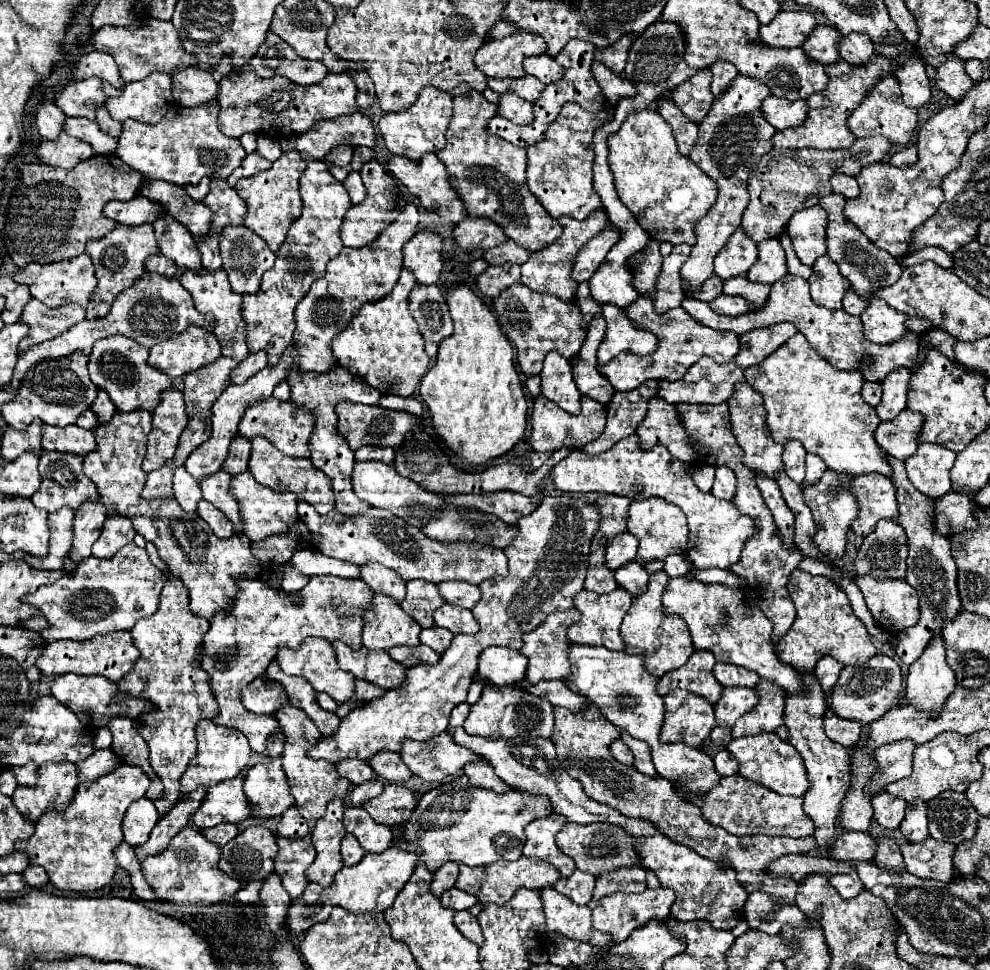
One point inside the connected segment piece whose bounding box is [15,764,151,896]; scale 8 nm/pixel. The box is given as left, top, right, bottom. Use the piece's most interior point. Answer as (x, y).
(75, 845)

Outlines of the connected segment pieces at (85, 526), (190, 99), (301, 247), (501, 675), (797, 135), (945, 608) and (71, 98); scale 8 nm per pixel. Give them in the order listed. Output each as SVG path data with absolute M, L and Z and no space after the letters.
M95 500L95 504L85 504L79 512L75 512L73 546L71 546L71 554L69 554L69 560L73 564L79 564L81 560L91 556L91 546L99 538L105 518L107 518L107 514L99 500Z
M187 68L187 72L179 72L179 76L171 76L171 80L173 98L181 106L197 108L215 102L219 96L219 82L207 68Z
M323 160L307 162L307 168L301 174L301 200L303 214L291 224L287 238L277 252L275 266L263 274L257 294L243 296L243 318L247 322L249 352L265 350L269 354L269 366L277 364L283 348L287 348L287 344L291 342L295 330L295 306L309 292L313 280L323 276L327 262L339 256L343 248L343 242L339 238L339 226L347 208L351 206L347 190L339 180L329 174Z
M487 648L479 656L477 674L489 680L495 686L521 682L525 676L527 658L519 654L519 650L511 648Z
M913 48L913 50L899 54L895 60L891 60L891 58L887 60L885 56L873 56L873 60L869 60L863 68L855 68L855 66L847 64L845 60L829 64L827 72L829 72L831 80L829 80L827 88L823 92L815 92L811 98L807 98L807 104L809 104L807 120L801 126L779 130L773 136L773 146L775 148L791 148L791 150L799 150L799 148L845 150L845 148L849 148L855 140L853 132L847 128L849 114L861 106L863 98L877 86L875 82L879 82L887 74L895 74L895 66L901 66L909 60L921 60L919 48Z
M893 458L891 466L895 468L893 486L897 490L897 502L899 502L899 512L901 512L897 522L905 528L907 546L909 546L905 582L917 590L919 610L921 610L919 622L897 634L899 646L895 648L895 654L905 664L911 666L921 656L921 652L927 648L927 644L935 636L941 636L943 622L953 620L961 612L961 598L959 598L959 590L957 590L957 566L955 566L955 560L951 556L951 542L947 536L943 536L935 530L935 498L921 494L911 484L911 480L905 474L903 462Z
M99 78L69 82L61 92L57 92L57 106L67 116L85 116L89 120L95 120L103 100L103 82Z

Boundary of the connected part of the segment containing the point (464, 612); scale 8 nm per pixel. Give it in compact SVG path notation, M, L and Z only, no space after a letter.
M443 604L433 612L433 620L437 626L447 628L453 634L475 634L479 632L479 624L475 622L471 610L459 608L455 604Z

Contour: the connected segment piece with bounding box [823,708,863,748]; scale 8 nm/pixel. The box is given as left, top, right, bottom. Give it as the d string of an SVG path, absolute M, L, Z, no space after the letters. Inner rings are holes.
M831 708L825 712L825 734L833 740L833 742L839 742L847 748L853 748L859 738L861 738L861 730L863 730L863 724L859 720L845 720L845 718L839 718L835 712L831 712Z

